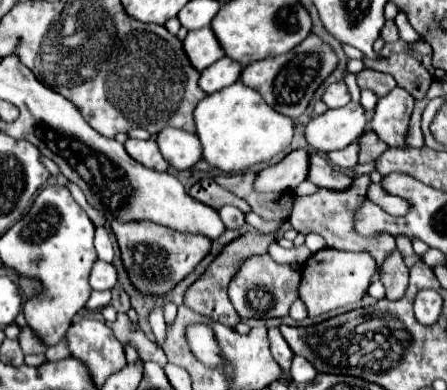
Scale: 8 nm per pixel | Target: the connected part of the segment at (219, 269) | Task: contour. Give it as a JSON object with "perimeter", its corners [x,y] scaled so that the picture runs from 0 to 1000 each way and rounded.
{"perimeter":[[[548,597],[539,608],[517,618],[508,626],[485,664],[468,679],[468,690],[445,710],[441,726],[432,726],[432,736],[423,736],[423,746],[414,751],[414,777],[423,792],[450,803],[450,808],[468,808],[477,813],[481,823],[508,833],[508,838],[526,838],[539,818],[530,808],[530,797],[521,792],[512,762],[508,762],[508,731],[517,721],[517,710],[526,705],[526,695],[535,690],[539,674],[566,654],[588,654],[597,649],[597,633],[620,618],[620,603],[606,597],[606,603],[579,603],[579,597]]]}

